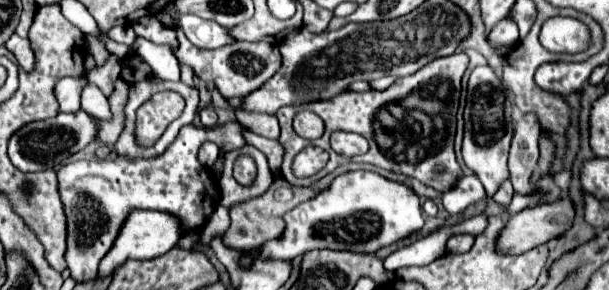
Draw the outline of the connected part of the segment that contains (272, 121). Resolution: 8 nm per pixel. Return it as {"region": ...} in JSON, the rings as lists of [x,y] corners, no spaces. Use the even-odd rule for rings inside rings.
{"region":[[[237,108],[235,118],[239,122],[243,122],[245,128],[249,128],[251,132],[255,132],[259,136],[277,140],[279,134],[281,134],[281,128],[279,128],[279,122],[277,122],[275,116],[267,116],[267,114],[261,114],[261,112],[251,112],[251,110]]]}

